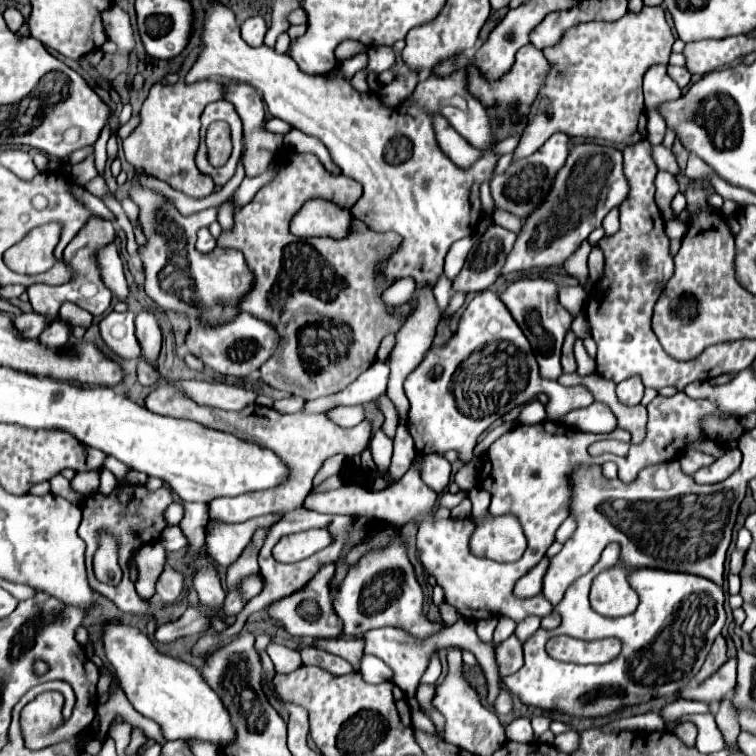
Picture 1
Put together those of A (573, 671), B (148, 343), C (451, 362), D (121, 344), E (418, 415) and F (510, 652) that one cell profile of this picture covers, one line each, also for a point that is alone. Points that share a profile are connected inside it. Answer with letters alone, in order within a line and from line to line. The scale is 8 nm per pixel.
A
B
C E
D
F

